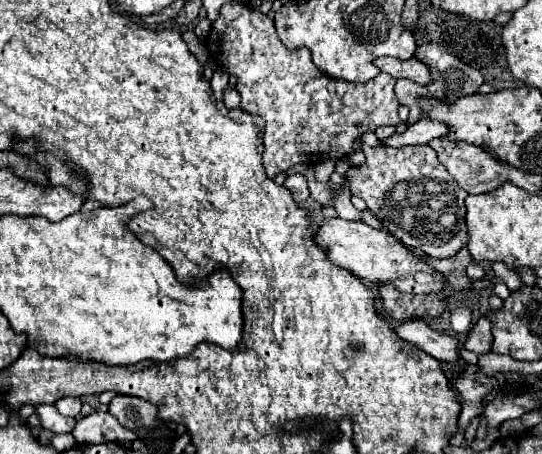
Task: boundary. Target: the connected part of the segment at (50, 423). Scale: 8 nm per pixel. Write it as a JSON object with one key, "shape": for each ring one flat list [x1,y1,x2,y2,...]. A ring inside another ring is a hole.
{"shape":[[37,405,37,413,41,425,53,433,71,433,75,427,75,419,57,413,55,405]]}

